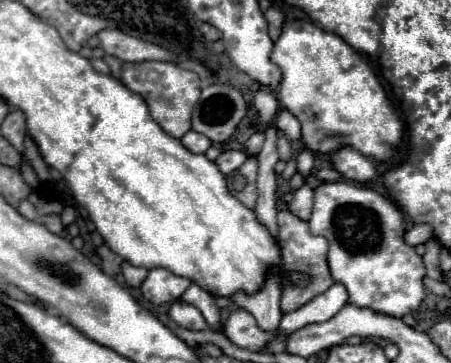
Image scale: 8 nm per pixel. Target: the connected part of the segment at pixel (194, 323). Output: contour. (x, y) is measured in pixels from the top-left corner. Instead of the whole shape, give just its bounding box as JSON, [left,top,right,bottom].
[168,301,208,331]

